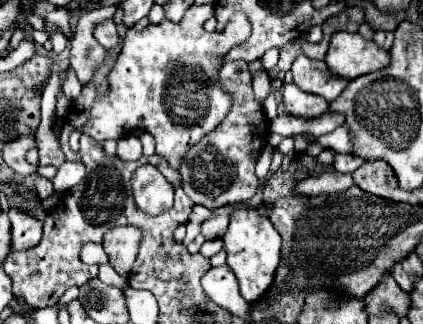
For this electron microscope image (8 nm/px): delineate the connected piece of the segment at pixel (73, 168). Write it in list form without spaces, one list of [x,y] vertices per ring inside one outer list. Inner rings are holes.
[[[65,162],[57,168],[57,174],[53,176],[53,188],[55,192],[69,190],[73,184],[77,184],[83,178],[83,164],[81,162]]]

